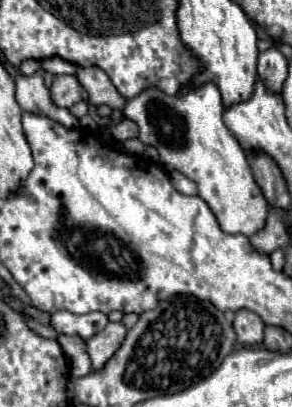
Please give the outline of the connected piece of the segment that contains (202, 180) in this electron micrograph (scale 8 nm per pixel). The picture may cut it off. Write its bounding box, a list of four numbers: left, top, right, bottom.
[122,82,268,236]

